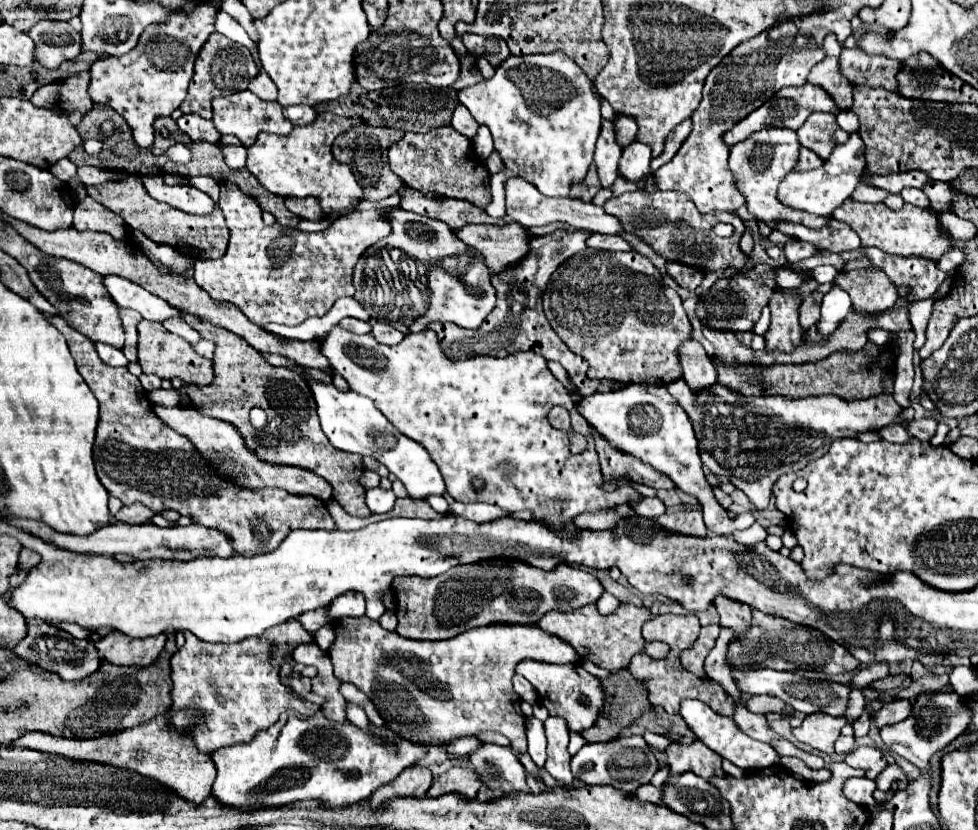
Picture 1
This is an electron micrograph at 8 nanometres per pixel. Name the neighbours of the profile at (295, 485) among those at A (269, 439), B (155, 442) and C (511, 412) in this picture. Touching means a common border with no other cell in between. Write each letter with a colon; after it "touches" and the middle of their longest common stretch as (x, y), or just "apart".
A: touches (257, 457)
B: touches (218, 470)
C: apart

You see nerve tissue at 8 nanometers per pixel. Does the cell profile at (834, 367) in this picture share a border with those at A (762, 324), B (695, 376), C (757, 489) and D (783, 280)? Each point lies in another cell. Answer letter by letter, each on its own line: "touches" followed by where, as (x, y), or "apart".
A: apart
B: touches (713, 367)
C: touches (795, 398)
D: apart

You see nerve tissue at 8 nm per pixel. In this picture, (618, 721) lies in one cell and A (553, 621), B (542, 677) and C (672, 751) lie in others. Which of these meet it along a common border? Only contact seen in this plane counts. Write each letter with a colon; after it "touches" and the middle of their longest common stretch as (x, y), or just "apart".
A: touches (619, 670)
B: touches (600, 709)
C: apart

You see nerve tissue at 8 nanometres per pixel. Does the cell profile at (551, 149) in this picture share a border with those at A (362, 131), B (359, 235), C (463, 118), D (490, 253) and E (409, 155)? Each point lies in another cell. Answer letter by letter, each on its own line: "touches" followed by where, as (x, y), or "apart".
A: touches (384, 198)
B: touches (369, 210)
C: touches (470, 113)
D: touches (480, 223)
E: touches (456, 198)

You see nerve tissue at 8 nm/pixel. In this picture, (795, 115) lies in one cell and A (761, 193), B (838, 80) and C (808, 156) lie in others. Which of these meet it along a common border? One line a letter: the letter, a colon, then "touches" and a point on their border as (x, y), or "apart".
A: touches (762, 129)
B: touches (825, 91)
C: apart

